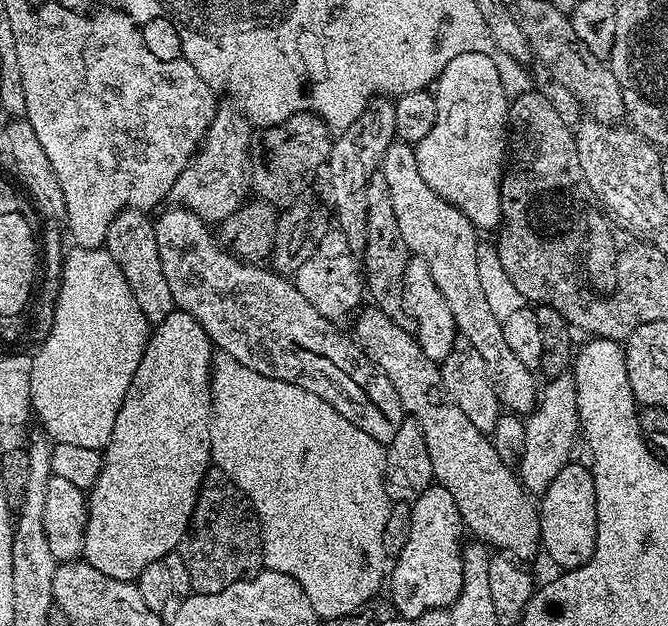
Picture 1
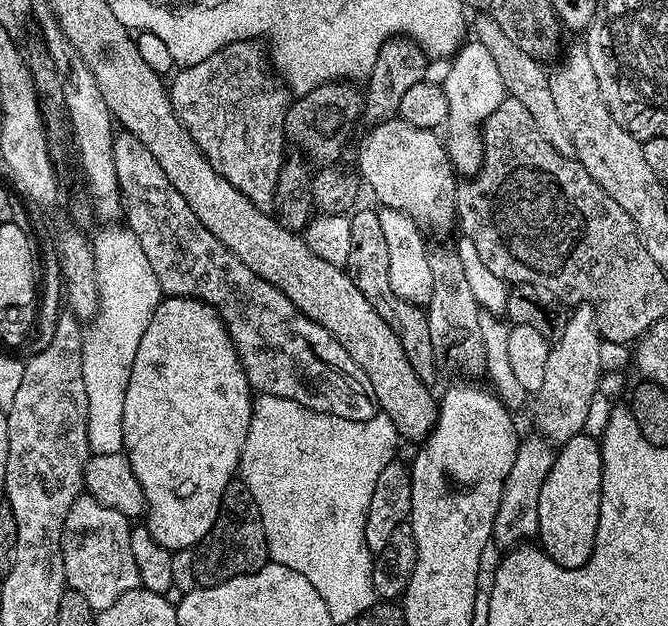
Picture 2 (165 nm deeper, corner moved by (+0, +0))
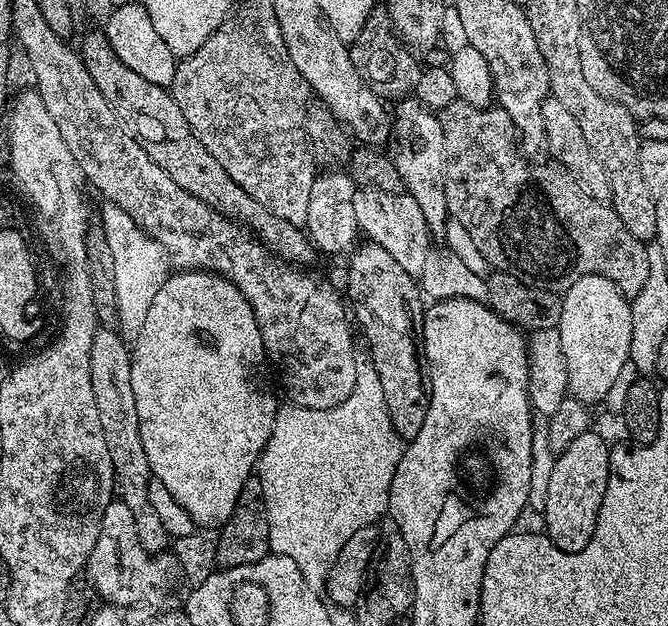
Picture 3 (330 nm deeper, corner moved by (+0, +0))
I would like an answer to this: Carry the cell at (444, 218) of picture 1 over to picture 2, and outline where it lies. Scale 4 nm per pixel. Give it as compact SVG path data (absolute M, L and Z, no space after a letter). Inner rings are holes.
M399 118L384 120L367 129L360 144L359 175L383 207L410 214L425 229L444 232L457 223L456 186L452 159L443 139L433 130L410 126ZM453 176L453 177L452 177ZM428 227L428 228L427 228Z

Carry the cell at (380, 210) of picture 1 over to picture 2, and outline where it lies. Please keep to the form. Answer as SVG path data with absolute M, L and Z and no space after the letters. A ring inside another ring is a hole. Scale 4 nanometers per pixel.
M375 207L362 208L353 211L350 216L350 258L346 265L348 277L354 282L354 286L358 286L358 290L362 290L366 302L370 302L370 306L374 306L374 310L378 310L378 314L382 314L386 326L390 326L390 330L394 330L394 334L398 334L398 342L402 342L402 350L406 350L406 358L410 358L410 366L414 366L414 374L418 374L418 378L422 378L424 384L435 385L438 365L434 358L434 346L430 343L428 313L421 305L406 302L402 298L398 298L398 294L394 294L394 290L390 286L390 257L386 251L386 237L382 234L382 225L378 222L378 211Z

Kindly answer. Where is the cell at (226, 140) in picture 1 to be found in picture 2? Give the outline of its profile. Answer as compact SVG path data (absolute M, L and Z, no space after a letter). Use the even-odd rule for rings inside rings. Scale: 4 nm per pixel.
M239 40L227 44L222 50L210 54L210 58L189 68L180 68L172 78L170 95L176 115L186 126L190 138L194 138L210 166L218 170L218 174L222 174L222 178L226 178L230 186L238 186L238 190L242 190L242 194L246 194L246 198L250 198L254 206L271 213L276 202L280 171L286 159L284 123L290 93L287 84L274 71L265 45L255 40Z

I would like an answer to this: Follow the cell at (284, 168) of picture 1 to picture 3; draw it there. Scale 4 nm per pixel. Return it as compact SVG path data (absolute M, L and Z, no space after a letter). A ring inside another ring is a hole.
M378 6L370 10L362 30L348 44L354 66L361 78L379 94L385 102L407 100L415 93L418 78L422 78L424 68L419 64L417 53L413 52L396 34L387 7Z

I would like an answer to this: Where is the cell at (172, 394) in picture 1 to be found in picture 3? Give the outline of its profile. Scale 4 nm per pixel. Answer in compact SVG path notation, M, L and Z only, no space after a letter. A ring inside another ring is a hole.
M177 271L175 274L169 275L167 282L162 286L162 290L158 290L158 295L154 298L154 303L150 306L150 311L146 313L146 323L142 325L142 334L138 334L138 338L131 345L132 365L130 366L130 383L134 389L134 402L138 402L138 426L142 430L142 450L146 450L146 458L152 467L152 474L155 479L162 482L162 486L166 486L166 490L170 490L170 494L174 494L174 502L178 502L178 506L182 506L182 510L186 510L186 514L190 514L190 518L201 529L212 530L217 526L222 526L230 518L230 514L234 514L234 506L238 503L238 494L242 494L242 486L254 474L257 467L262 450L266 446L266 442L270 438L270 430L274 430L274 418L278 411L278 403L276 404L276 396L272 393L272 388L268 385L268 372L270 373L270 364L264 355L264 343L262 342L262 334L258 330L258 322L254 318L254 310L250 310L250 302L246 302L246 298L242 294L242 290L238 290L238 286L234 286L225 276L217 276L215 272L185 272Z

